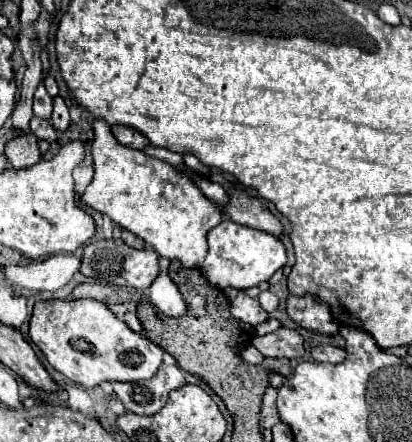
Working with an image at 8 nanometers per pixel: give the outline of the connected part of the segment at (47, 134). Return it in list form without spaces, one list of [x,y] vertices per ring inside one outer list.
[[[32,118],[30,122],[30,130],[32,134],[38,138],[38,140],[48,140],[48,142],[56,142],[58,138],[58,132],[52,128],[50,120],[44,120],[44,118]]]

